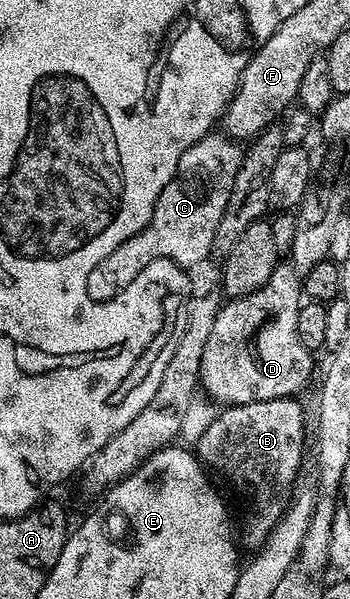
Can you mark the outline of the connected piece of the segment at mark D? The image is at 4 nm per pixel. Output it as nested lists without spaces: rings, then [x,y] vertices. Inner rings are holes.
[[[279,262],[272,270],[272,278],[268,278],[260,290],[247,296],[227,299],[212,322],[212,330],[204,346],[204,358],[200,362],[198,375],[201,391],[206,391],[205,395],[211,401],[222,406],[285,396],[294,398],[299,395],[297,392],[304,391],[314,372],[315,357],[304,346],[304,342],[300,342],[300,334],[296,334],[296,314],[303,303],[300,273],[289,262]]]

